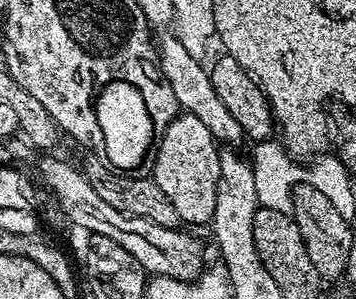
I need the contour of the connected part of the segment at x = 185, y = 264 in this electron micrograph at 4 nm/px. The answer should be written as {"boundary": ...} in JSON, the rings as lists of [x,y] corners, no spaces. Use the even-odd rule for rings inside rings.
{"boundary":[[[57,191],[50,196],[57,206],[58,212],[67,216],[75,225],[87,229],[88,234],[96,233],[113,239],[113,243],[121,243],[137,263],[156,277],[172,277],[178,281],[194,281],[204,272],[203,245],[191,233],[182,233],[182,228],[161,227],[149,219],[141,219],[141,215],[129,215],[125,211],[117,211],[117,207],[104,205],[69,205]]]}

